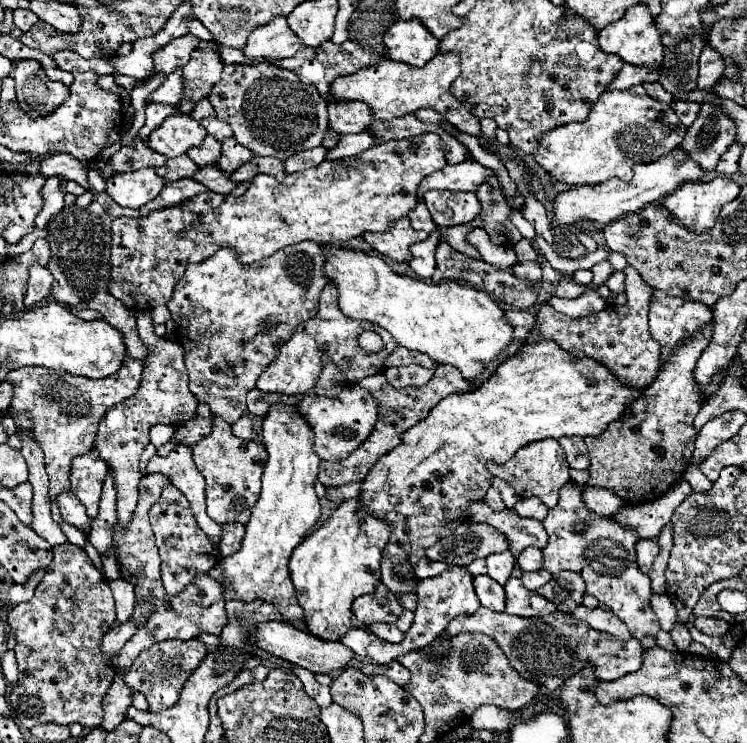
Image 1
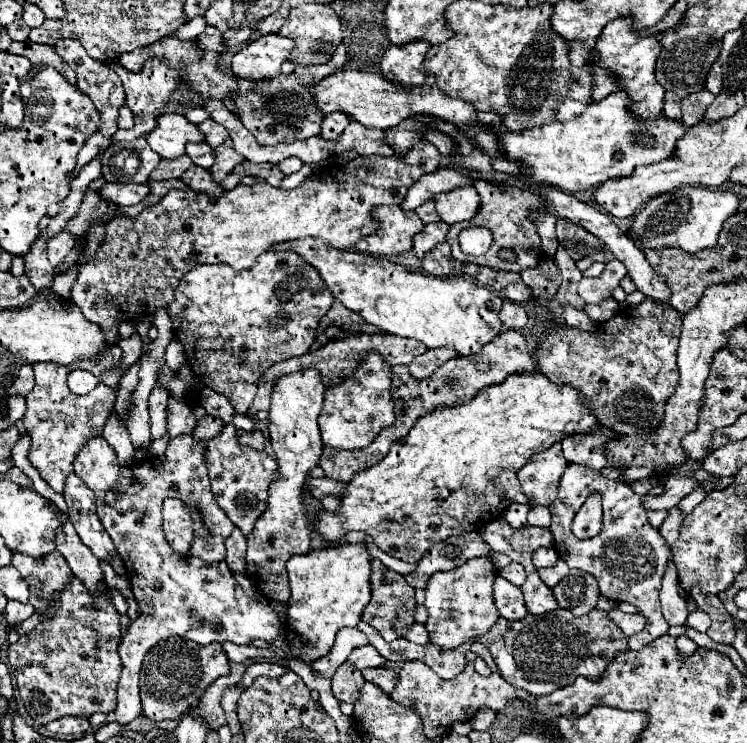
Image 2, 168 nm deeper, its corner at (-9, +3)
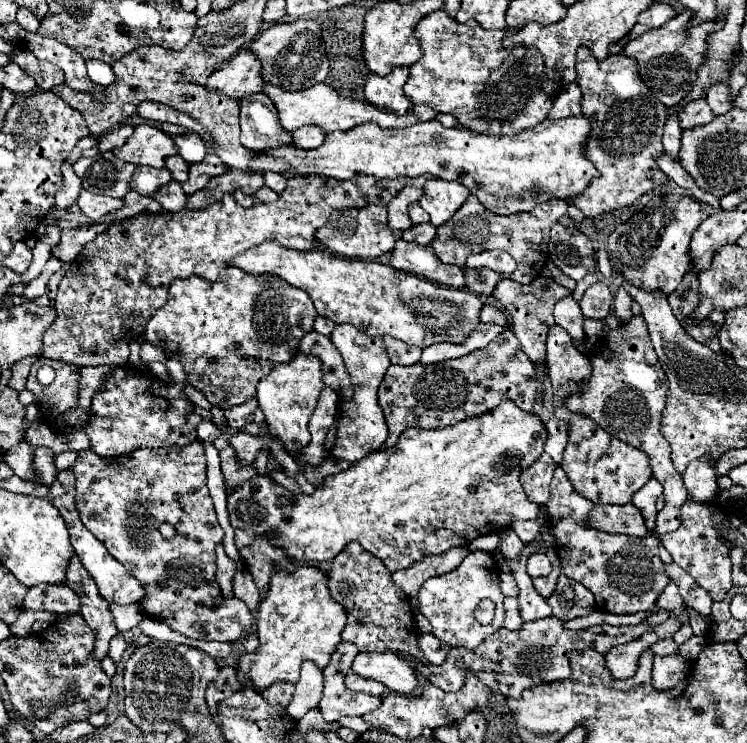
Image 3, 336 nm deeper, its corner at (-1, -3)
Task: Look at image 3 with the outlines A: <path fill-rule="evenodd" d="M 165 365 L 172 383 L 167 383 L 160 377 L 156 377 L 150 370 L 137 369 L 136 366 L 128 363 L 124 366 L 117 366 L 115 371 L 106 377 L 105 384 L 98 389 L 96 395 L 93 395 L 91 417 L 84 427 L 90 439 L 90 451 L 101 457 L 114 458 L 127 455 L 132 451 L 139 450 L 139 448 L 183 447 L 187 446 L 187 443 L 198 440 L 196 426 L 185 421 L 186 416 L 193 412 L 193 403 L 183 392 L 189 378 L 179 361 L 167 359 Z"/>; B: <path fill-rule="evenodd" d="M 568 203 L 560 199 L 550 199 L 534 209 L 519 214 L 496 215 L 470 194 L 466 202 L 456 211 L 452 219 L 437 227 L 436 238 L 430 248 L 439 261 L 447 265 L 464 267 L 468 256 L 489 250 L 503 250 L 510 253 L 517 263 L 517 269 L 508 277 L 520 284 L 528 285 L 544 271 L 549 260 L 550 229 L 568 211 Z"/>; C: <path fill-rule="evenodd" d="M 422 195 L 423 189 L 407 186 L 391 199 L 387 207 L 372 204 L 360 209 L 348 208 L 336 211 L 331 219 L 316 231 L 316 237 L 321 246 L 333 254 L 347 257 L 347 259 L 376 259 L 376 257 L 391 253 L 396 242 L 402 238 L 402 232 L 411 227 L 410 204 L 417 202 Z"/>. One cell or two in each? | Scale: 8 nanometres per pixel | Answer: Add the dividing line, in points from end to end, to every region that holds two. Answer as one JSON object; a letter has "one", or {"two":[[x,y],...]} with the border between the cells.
{"A":"one","B":"one","C":{"two":[[387,207],[387,224],[392,229],[403,231]]}}

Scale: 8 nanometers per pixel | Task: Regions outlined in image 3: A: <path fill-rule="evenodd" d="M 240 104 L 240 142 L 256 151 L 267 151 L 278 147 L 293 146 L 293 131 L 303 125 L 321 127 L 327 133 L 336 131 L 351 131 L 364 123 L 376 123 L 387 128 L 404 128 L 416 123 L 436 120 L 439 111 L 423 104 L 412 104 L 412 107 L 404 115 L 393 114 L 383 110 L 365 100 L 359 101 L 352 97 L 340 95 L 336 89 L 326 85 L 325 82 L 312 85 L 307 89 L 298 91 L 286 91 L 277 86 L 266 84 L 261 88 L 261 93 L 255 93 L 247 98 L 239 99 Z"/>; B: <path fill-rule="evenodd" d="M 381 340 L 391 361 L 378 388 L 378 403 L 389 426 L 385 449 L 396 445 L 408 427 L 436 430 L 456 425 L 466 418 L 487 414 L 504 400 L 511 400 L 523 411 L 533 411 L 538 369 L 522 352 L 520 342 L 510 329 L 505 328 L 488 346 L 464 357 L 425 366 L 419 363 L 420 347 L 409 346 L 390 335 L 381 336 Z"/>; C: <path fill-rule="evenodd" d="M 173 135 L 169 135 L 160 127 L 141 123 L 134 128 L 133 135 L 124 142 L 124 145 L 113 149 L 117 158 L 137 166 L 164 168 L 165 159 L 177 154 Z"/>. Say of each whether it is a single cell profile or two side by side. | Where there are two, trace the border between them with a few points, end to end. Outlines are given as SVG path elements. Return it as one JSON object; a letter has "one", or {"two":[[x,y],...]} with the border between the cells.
{"A":{"two":[[261,92],[266,93],[271,99],[280,124],[286,130],[292,132]]},"B":{"two":[[418,363],[404,365],[391,365]]},"C":"one"}

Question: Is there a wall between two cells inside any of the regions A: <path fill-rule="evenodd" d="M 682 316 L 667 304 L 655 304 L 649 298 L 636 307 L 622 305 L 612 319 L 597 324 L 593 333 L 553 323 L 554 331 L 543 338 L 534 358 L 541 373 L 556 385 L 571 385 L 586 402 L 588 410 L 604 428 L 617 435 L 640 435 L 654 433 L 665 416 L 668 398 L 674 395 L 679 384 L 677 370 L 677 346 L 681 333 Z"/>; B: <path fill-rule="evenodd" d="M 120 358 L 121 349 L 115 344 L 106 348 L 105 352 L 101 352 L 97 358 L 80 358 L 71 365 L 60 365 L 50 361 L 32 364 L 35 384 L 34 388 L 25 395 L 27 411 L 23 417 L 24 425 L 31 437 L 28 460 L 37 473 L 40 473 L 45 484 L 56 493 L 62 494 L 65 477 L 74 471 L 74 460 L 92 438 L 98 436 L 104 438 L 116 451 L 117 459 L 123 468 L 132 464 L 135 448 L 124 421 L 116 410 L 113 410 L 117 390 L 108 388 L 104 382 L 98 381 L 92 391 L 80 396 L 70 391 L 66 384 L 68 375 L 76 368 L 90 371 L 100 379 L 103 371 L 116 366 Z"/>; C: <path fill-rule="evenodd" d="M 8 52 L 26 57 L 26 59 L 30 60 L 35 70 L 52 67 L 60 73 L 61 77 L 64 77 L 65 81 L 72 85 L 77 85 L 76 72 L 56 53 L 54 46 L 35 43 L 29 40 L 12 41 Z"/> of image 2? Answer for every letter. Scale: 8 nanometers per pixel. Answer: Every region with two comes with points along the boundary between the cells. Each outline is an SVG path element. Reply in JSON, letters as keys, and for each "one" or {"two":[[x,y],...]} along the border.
{"A":"one","B":{"two":[[112,409],[103,425],[101,435]]},"C":"one"}

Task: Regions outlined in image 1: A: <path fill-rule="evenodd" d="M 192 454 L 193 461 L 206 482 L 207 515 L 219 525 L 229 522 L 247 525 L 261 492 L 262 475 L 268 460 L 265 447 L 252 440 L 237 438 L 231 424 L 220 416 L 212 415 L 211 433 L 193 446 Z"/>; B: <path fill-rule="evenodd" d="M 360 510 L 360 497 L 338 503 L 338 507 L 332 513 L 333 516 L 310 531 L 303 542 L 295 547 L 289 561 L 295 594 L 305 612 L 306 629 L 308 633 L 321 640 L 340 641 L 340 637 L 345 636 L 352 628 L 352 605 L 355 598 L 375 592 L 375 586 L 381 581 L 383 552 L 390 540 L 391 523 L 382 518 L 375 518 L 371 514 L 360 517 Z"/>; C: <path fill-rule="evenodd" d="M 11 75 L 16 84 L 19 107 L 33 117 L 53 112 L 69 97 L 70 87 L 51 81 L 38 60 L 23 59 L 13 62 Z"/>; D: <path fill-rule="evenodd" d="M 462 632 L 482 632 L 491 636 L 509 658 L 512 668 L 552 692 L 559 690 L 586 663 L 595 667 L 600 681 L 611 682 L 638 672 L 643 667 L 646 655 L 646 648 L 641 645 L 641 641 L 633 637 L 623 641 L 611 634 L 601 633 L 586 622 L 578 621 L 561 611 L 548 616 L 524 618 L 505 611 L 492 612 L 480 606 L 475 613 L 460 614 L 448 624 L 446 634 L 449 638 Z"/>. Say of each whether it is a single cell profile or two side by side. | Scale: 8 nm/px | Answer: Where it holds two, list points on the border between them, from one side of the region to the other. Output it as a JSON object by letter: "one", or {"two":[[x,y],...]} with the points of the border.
{"A":"one","B":"one","C":"one","D":"one"}

